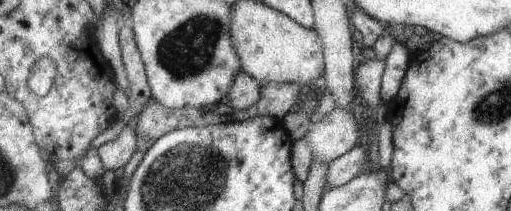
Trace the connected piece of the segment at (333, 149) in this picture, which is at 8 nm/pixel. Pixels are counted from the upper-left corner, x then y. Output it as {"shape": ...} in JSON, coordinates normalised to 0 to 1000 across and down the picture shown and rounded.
{"shape":[[[654,512],[636,555],[609,569],[609,602],[589,640],[607,706],[609,763],[644,777],[703,673],[687,521]]]}

